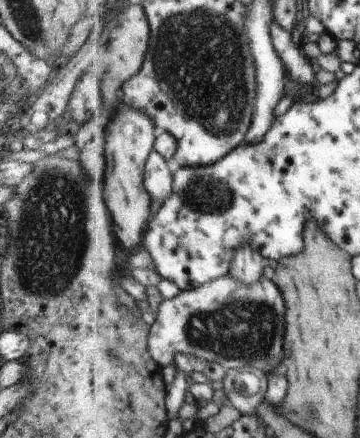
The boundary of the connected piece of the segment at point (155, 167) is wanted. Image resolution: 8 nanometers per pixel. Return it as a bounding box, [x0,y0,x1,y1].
[144,150,174,204]

